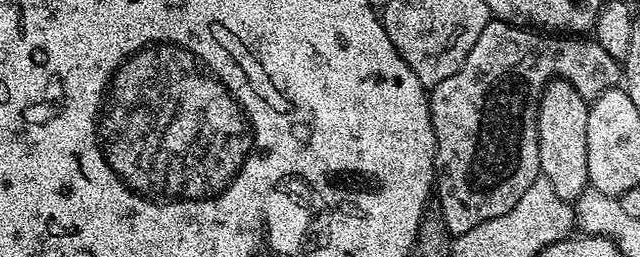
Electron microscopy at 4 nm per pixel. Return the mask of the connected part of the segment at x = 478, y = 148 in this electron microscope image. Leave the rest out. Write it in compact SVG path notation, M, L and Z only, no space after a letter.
M491 18L488 26L484 26L484 34L476 38L476 46L468 50L468 58L464 58L464 66L452 74L452 78L444 78L434 88L429 89L430 117L432 118L432 130L434 131L434 174L436 177L436 203L442 209L444 226L449 230L451 237L463 236L472 226L480 226L480 222L488 222L492 218L500 218L500 214L508 214L516 202L520 202L524 190L536 182L536 178L542 171L540 166L540 146L538 145L538 107L540 98L546 89L546 83L552 79L567 80L583 96L587 102L592 102L600 94L604 94L610 88L619 87L620 61L612 58L612 54L606 53L593 38L579 38L574 34L543 34L538 30L531 30L525 26L507 24L505 20Z

